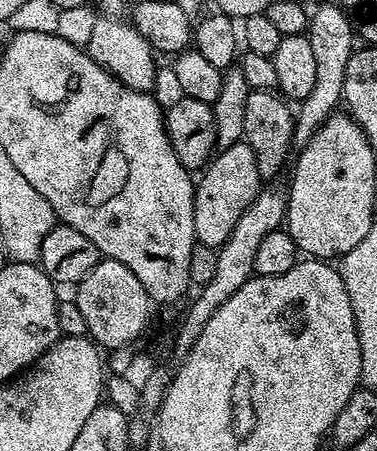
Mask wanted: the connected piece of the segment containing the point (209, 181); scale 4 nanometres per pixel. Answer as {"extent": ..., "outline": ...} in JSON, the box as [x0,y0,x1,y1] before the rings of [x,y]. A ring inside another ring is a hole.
{"extent":[193,139,263,247],"outline":[[[242,139],[235,143],[235,147],[220,150],[205,166],[200,177],[193,194],[196,244],[220,247],[229,238],[231,231],[235,231],[239,215],[243,215],[243,211],[251,207],[251,203],[263,188],[259,163],[255,163],[255,151],[251,151],[249,144]]]}

